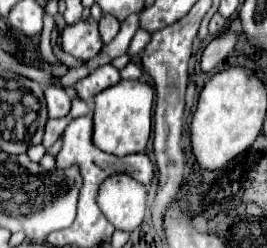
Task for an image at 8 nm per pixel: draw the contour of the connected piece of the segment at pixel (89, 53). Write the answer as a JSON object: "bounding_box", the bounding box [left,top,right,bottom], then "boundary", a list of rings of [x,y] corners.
{"bounding_box":[62,18,102,60],"boundary":[[[90,18],[90,22],[80,20],[76,26],[68,26],[62,30],[62,50],[74,58],[90,60],[102,48],[98,22]]]}

